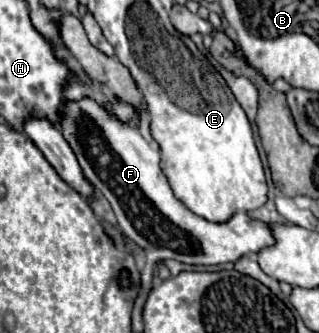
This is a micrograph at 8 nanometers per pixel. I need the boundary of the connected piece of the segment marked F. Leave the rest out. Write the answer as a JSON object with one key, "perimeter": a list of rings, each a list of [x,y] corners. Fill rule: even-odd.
{"perimeter":[[[95,99],[63,101],[59,107],[59,127],[85,177],[111,203],[119,229],[145,251],[145,279],[149,279],[157,261],[175,259],[189,265],[219,265],[235,261],[249,251],[257,253],[257,249],[265,245],[273,245],[267,223],[255,221],[243,211],[237,211],[225,223],[213,223],[189,211],[173,195],[159,167],[159,153],[149,147],[135,123],[119,121],[111,109],[101,107]]]}

